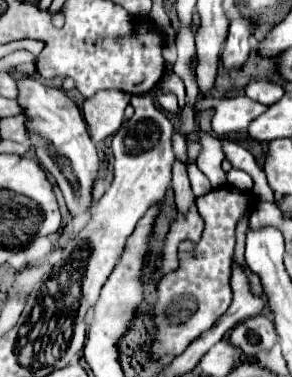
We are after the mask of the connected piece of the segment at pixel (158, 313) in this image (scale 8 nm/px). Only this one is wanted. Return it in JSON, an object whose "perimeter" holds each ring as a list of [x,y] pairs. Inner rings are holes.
{"perimeter":[[[229,185],[223,187],[223,189],[209,191],[203,197],[197,197],[197,209],[199,209],[199,213],[205,221],[205,231],[203,231],[203,237],[197,245],[191,245],[191,243],[179,245],[181,267],[177,271],[169,273],[169,275],[165,275],[157,283],[157,303],[155,303],[155,309],[153,309],[155,337],[151,339],[149,345],[141,345],[141,347],[147,347],[145,353],[149,355],[151,361],[157,361],[157,359],[163,359],[163,357],[175,357],[175,355],[183,353],[185,347],[193,339],[197,339],[197,335],[201,335],[203,331],[213,327],[217,317],[223,315],[229,309],[231,299],[233,299],[229,275],[231,275],[231,255],[233,255],[233,247],[235,247],[235,223],[251,203],[253,203],[251,193],[243,193],[243,191],[229,187]]]}

